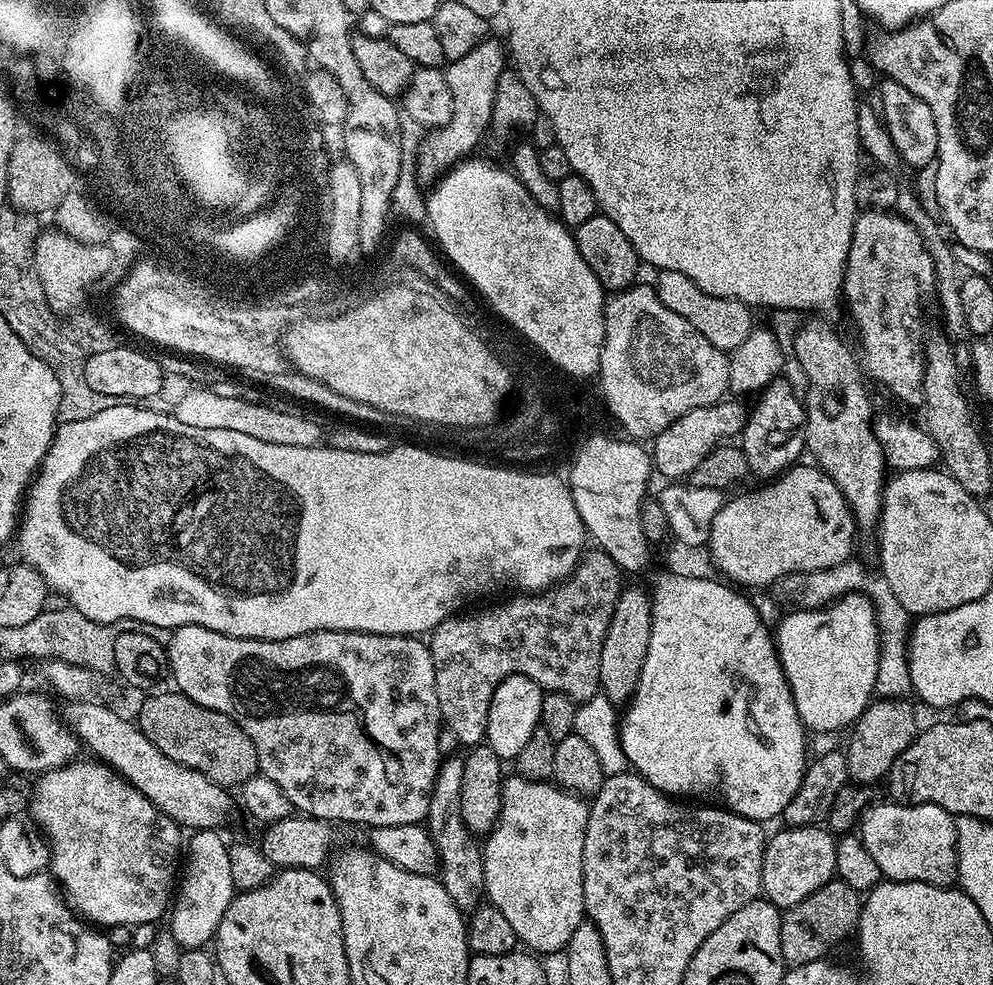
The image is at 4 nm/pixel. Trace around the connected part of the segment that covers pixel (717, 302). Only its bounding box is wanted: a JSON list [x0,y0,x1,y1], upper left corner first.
[654,270,754,354]

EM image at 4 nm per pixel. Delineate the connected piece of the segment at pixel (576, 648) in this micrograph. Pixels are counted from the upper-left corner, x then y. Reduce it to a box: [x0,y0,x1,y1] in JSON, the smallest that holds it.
[430,550,622,746]

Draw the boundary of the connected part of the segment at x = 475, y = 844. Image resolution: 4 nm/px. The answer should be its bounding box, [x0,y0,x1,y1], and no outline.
[426,755,484,910]

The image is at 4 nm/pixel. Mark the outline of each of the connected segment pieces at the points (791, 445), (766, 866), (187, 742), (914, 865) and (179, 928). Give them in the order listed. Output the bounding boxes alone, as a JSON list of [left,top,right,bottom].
[[738,378,805,478],[762,824,837,910],[138,690,259,790],[858,803,958,888],[170,828,238,950]]

